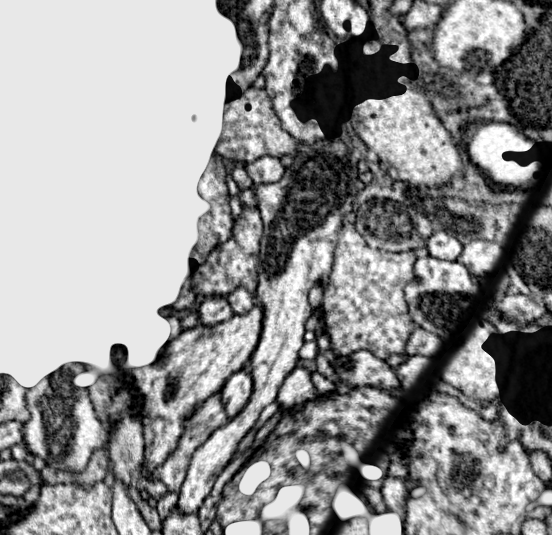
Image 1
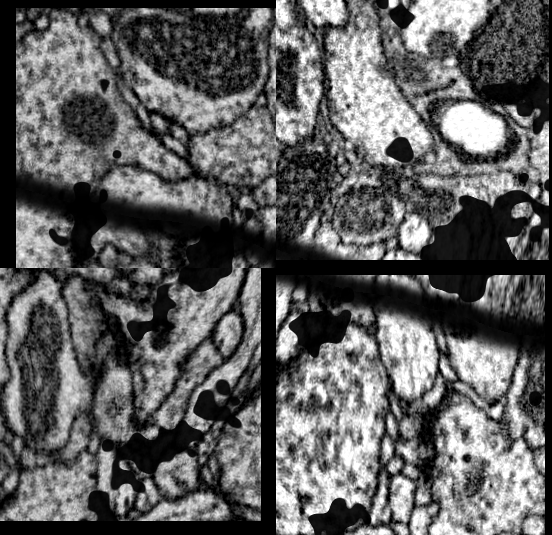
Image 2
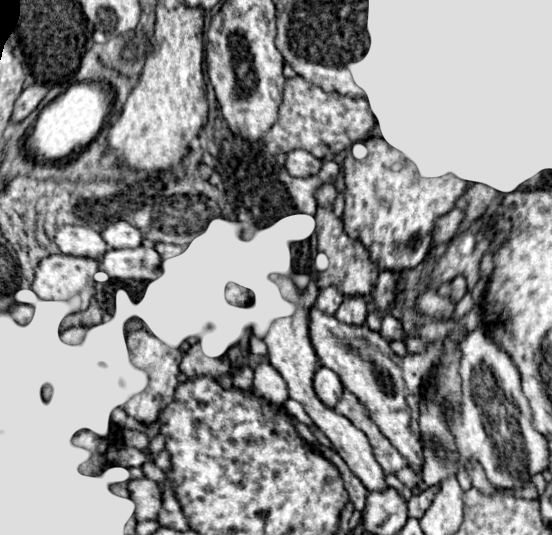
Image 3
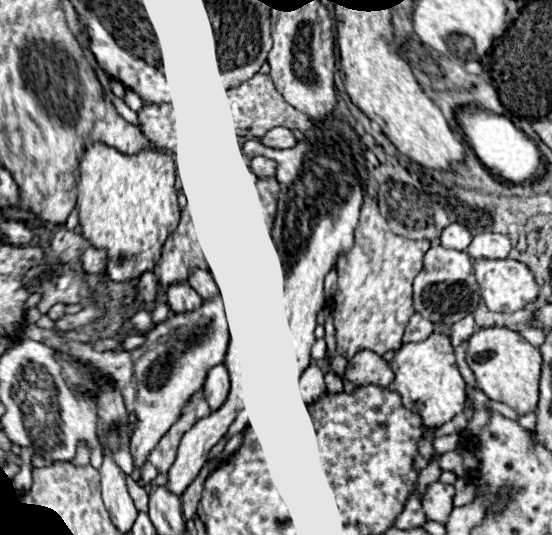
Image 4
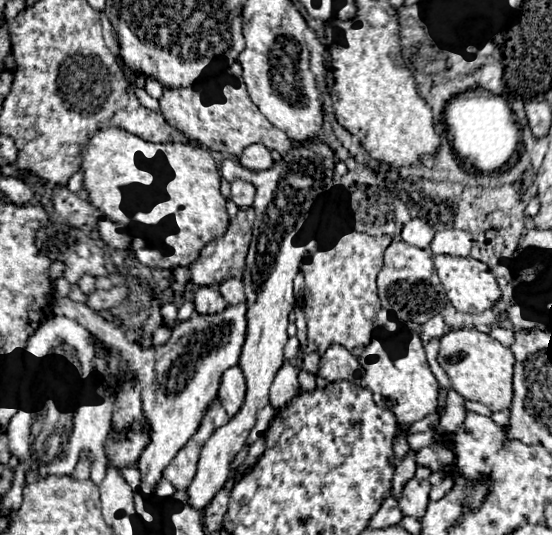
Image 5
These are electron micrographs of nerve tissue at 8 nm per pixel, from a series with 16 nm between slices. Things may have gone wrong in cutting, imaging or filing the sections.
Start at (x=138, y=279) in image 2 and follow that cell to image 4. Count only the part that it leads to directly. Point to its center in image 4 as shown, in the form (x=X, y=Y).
(x=143, y=321)

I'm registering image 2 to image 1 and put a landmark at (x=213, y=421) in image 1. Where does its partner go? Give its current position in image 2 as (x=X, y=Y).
(x=209, y=363)

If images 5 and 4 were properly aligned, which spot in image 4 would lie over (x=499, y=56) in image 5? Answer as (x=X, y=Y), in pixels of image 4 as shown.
(x=489, y=78)

